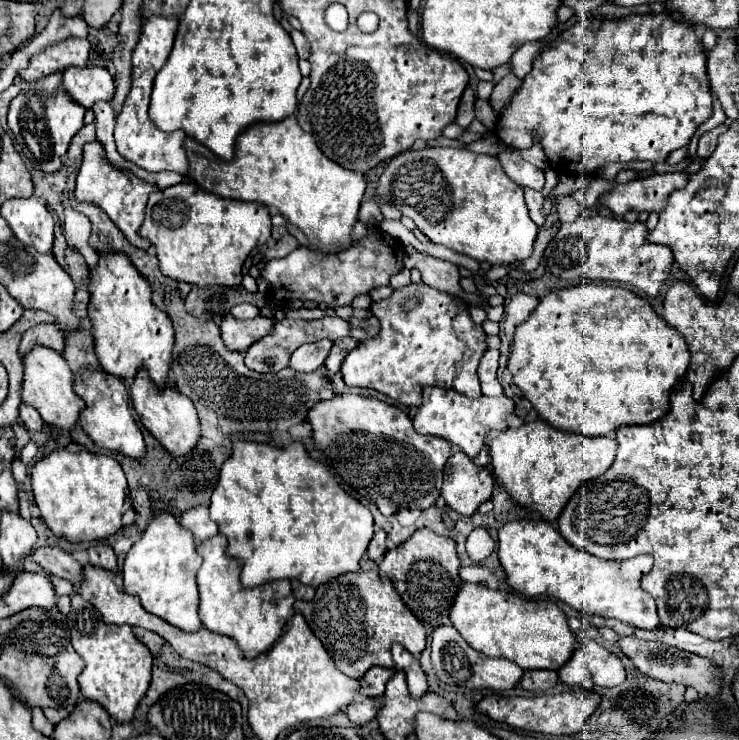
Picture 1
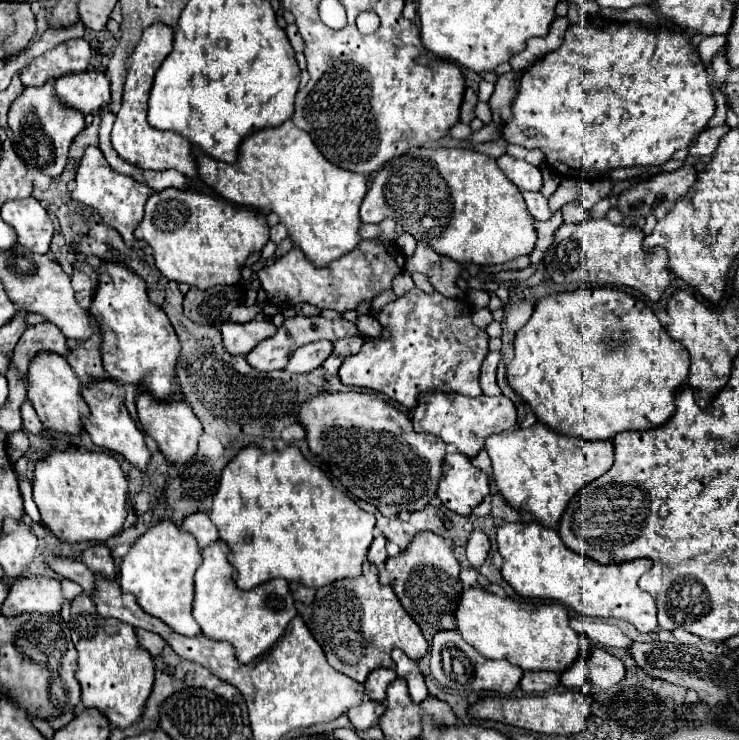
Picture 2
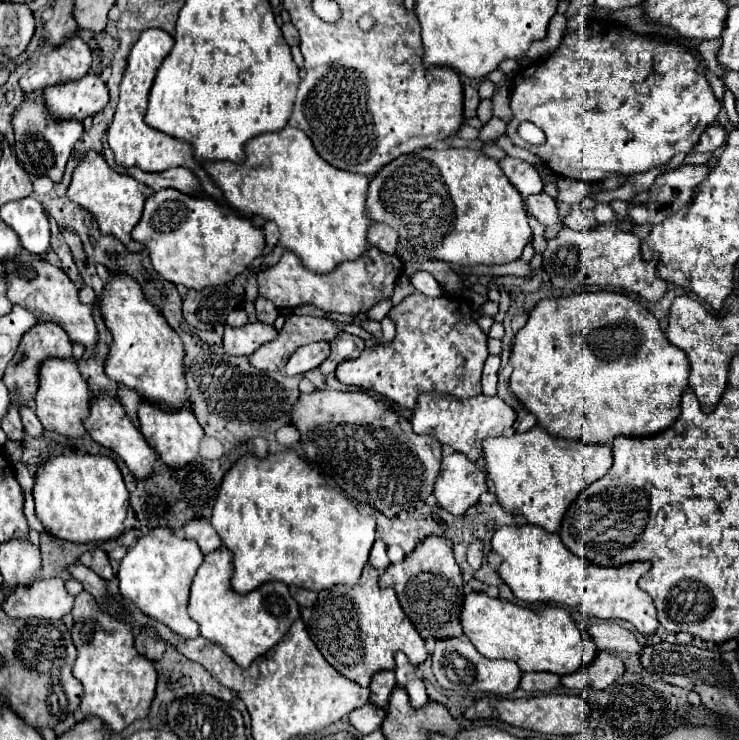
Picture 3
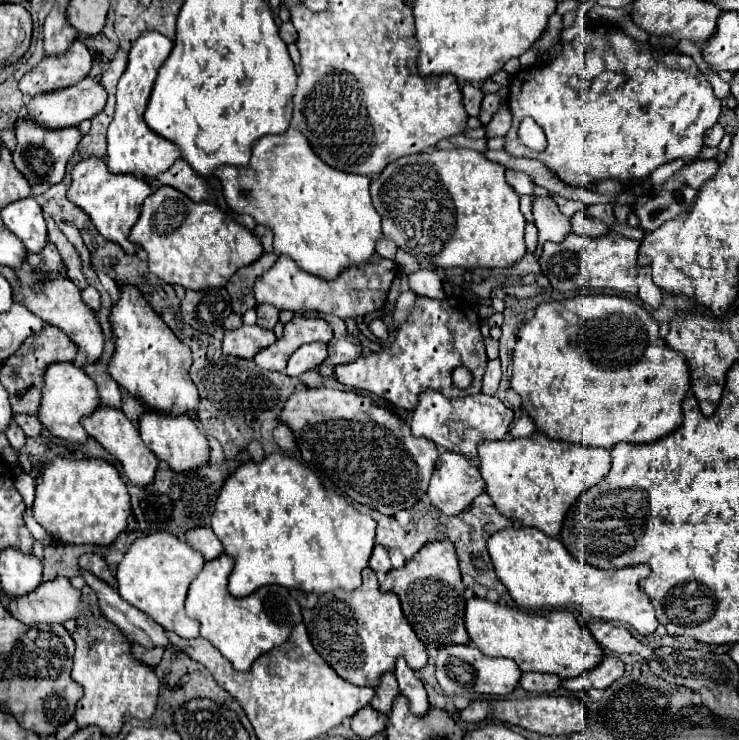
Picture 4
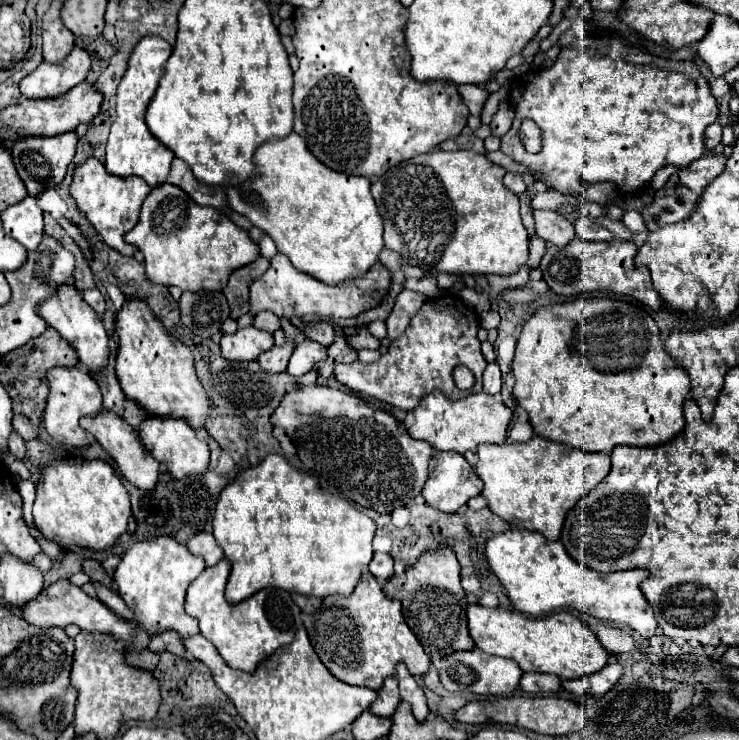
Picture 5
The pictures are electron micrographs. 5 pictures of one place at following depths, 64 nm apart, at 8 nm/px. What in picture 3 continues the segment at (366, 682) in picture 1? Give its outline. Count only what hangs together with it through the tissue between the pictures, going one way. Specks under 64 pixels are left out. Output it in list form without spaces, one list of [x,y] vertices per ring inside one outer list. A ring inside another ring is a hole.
[[[382,670],[372,676],[370,682],[370,702],[376,706],[386,706],[392,688],[396,686],[396,676],[392,670]]]

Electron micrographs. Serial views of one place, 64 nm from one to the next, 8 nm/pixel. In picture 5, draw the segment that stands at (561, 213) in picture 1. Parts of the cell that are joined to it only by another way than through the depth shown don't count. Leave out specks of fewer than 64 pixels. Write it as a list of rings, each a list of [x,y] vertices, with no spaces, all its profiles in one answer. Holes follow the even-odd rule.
[[[580,216],[576,222],[576,234],[584,240],[610,240],[612,232],[606,230],[604,226],[600,226],[596,220],[588,218],[588,216]]]

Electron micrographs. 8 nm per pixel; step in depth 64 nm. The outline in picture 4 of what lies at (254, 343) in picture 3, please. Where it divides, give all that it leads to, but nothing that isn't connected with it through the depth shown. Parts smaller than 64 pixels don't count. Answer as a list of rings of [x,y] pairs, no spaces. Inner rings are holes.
[[[258,324],[254,326],[240,326],[238,330],[226,330],[222,340],[222,352],[228,356],[238,358],[252,358],[262,348],[276,342],[276,336],[272,330],[262,328]]]

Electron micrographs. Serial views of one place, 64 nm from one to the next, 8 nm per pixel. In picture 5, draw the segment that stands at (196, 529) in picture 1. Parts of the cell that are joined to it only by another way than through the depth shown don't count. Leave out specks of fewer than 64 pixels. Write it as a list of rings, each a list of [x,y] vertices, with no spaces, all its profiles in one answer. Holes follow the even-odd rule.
[[[198,532],[198,536],[192,536],[192,540],[188,540],[186,546],[192,554],[202,556],[206,560],[206,566],[214,566],[220,562],[220,558],[224,558],[222,548],[216,544],[210,532]]]

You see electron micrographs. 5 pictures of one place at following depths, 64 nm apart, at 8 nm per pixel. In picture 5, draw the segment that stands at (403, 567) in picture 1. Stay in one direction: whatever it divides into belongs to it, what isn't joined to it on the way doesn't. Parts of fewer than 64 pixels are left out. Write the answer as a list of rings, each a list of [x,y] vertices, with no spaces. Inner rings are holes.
[[[440,548],[422,554],[404,574],[394,574],[382,586],[384,594],[402,602],[406,624],[416,634],[428,656],[446,656],[456,650],[472,650],[474,642],[466,626],[466,592],[460,584],[460,564],[452,548]]]

